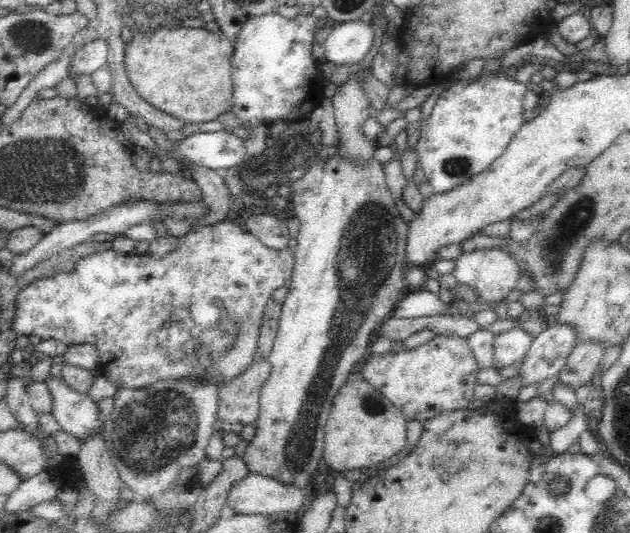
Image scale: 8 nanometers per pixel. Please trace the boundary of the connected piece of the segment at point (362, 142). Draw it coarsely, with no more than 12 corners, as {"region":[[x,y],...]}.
{"region":[[364,79],[337,85],[329,98],[341,143],[338,155],[369,159],[377,149],[361,130],[371,113]]}

